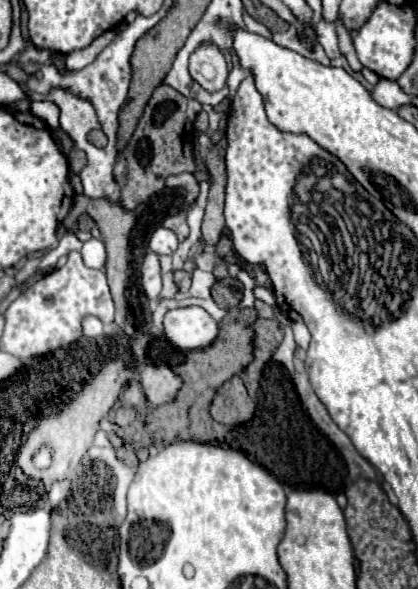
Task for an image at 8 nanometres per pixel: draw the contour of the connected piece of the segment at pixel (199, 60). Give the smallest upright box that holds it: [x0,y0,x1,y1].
[189,44,227,92]

